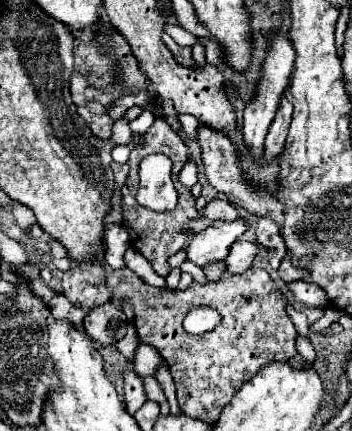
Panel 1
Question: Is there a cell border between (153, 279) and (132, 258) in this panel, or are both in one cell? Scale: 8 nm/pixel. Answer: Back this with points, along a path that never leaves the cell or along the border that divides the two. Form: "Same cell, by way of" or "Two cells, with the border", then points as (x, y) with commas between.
Same cell, by way of (143, 268)

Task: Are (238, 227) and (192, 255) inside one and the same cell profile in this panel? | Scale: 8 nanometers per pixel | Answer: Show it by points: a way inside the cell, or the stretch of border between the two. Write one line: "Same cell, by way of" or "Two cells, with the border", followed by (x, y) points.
Same cell, by way of (215, 241)

